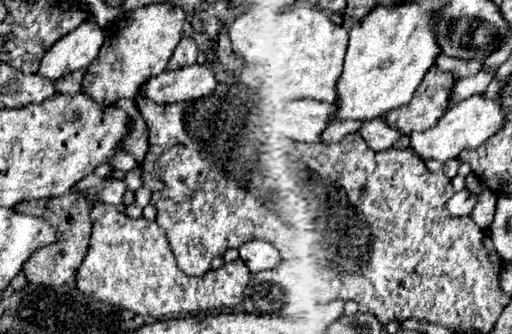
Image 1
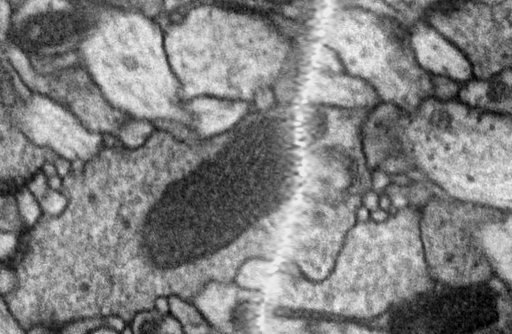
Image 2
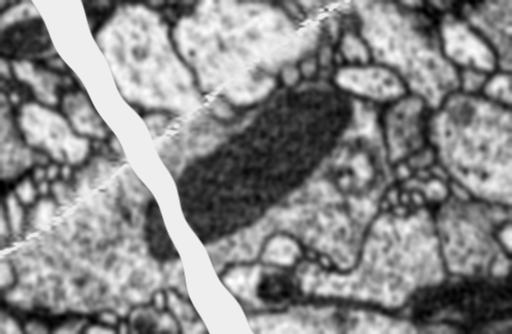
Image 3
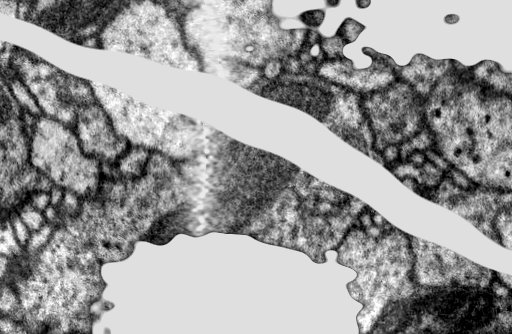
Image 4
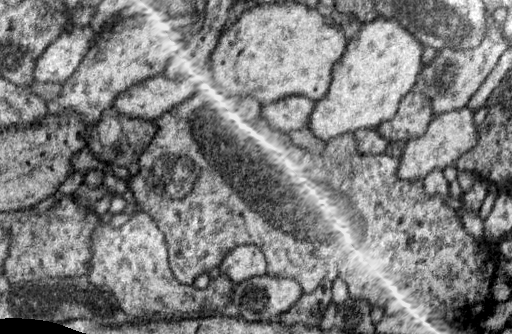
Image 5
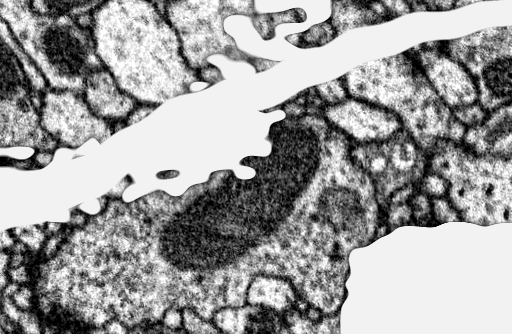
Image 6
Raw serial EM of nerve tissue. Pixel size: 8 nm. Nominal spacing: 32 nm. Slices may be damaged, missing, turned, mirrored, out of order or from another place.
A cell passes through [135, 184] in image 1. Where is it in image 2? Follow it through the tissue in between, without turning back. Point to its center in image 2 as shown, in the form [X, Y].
[382, 179]

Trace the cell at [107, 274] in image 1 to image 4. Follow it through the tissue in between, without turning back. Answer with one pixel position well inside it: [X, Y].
[365, 277]

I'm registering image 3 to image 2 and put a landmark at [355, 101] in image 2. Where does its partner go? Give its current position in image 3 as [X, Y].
[381, 92]

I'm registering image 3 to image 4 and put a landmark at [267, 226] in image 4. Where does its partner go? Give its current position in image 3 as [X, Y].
[304, 197]

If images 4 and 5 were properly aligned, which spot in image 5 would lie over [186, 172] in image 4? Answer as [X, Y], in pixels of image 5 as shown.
[323, 145]

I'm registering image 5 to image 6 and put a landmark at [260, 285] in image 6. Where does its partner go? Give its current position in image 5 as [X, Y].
[253, 256]

